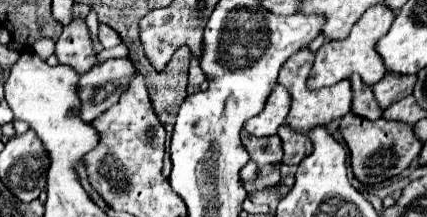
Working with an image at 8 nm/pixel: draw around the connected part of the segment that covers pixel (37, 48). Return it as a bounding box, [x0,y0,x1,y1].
[33,39,55,61]

